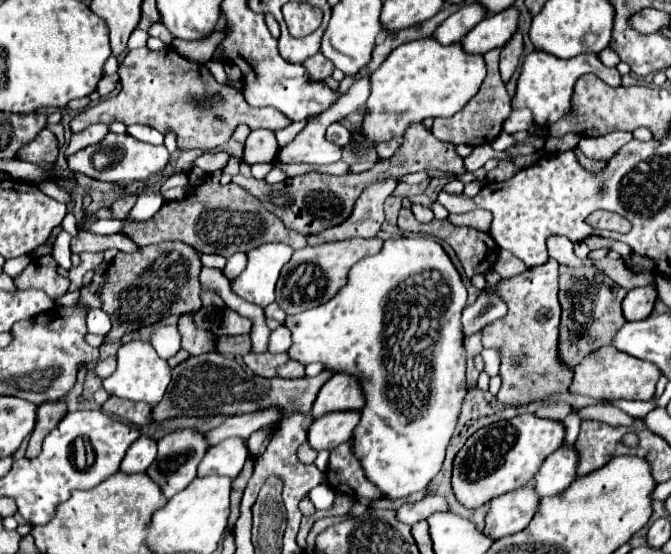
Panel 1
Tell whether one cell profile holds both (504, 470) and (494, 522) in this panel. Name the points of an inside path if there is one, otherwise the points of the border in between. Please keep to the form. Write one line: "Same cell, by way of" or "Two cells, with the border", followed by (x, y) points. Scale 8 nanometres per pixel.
Two cells, with the border (487, 506), (489, 501), (492, 501), (495, 497), (516, 491), (518, 488), (526, 487), (533, 483)

